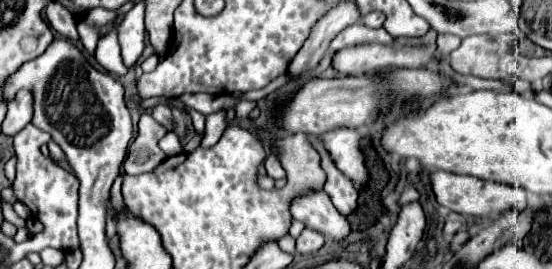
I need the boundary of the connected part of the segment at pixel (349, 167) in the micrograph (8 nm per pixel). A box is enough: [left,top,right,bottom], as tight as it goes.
[322,129,368,189]

